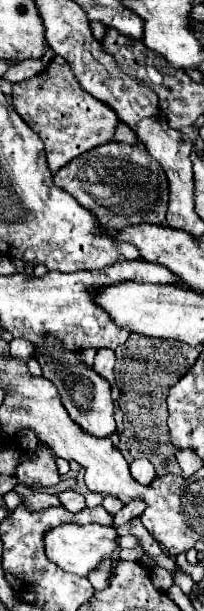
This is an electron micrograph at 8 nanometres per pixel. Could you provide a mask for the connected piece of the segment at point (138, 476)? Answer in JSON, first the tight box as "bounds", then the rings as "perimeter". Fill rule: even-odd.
{"bounds":[129,458,157,486],"perimeter":[[[137,458],[137,460],[133,460],[133,462],[129,464],[129,472],[131,472],[133,480],[137,480],[137,482],[143,484],[143,486],[151,484],[151,480],[157,476],[153,464],[151,464],[147,458]]]}

